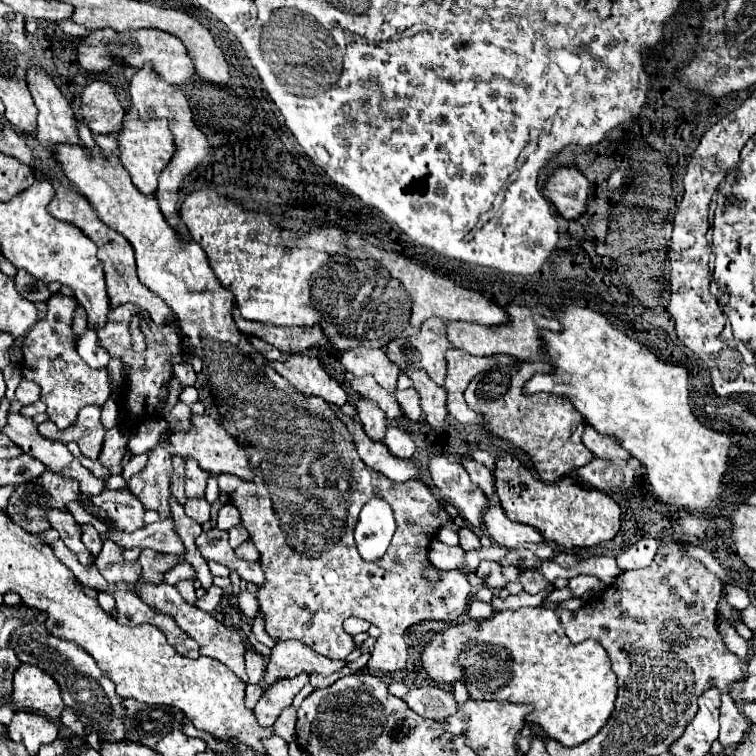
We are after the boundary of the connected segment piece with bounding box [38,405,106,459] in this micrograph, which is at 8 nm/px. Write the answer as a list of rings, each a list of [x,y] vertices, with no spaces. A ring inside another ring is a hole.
[[[88,405],[78,413],[78,419],[64,431],[60,431],[52,421],[44,421],[38,425],[40,433],[44,437],[60,441],[60,443],[70,443],[76,441],[82,453],[90,459],[98,459],[106,435],[106,427],[100,421],[100,407]]]

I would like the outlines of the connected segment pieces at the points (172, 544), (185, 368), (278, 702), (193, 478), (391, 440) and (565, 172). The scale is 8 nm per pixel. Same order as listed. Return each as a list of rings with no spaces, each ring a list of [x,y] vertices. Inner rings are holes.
[[[172,517],[150,523],[144,529],[138,529],[134,533],[110,533],[108,531],[106,537],[114,539],[122,549],[148,547],[148,549],[154,549],[158,553],[172,553],[172,555],[184,553],[184,545],[182,545],[180,537],[176,535]]]
[[[188,361],[176,365],[176,367],[174,367],[174,375],[180,379],[182,387],[184,387],[184,385],[194,385],[194,383],[196,383],[196,373],[194,373],[194,369],[192,369],[192,365],[190,365]]]
[[[300,673],[300,675],[292,677],[292,679],[286,679],[286,677],[284,677],[284,679],[274,681],[274,683],[264,691],[264,695],[260,697],[258,705],[254,707],[254,713],[256,713],[258,721],[260,721],[260,725],[264,725],[264,727],[272,725],[272,723],[278,719],[278,715],[292,703],[294,695],[296,695],[306,683],[308,683],[308,673]]]
[[[188,459],[186,461],[186,497],[204,497],[206,493],[206,483],[208,483],[208,473],[204,473],[196,461]]]
[[[388,427],[386,437],[384,437],[386,447],[392,451],[392,455],[400,457],[400,459],[410,459],[414,455],[414,441],[410,437],[408,431],[400,429],[400,427]]]
[[[564,167],[550,175],[544,187],[544,195],[556,205],[560,215],[568,221],[576,221],[586,213],[590,193],[588,179],[576,167]]]

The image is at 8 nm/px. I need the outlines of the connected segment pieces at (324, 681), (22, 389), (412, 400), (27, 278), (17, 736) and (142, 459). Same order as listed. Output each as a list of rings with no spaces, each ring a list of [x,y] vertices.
[[[344,667],[344,669],[340,669],[340,671],[336,671],[336,673],[332,673],[332,675],[328,675],[328,677],[324,677],[324,675],[310,675],[310,685],[314,687],[314,689],[318,689],[318,687],[328,687],[328,685],[332,685],[334,681],[338,681],[340,677],[344,677],[344,675],[350,675],[350,673],[354,673],[350,667]]]
[[[22,379],[18,389],[16,389],[16,399],[22,403],[22,405],[30,405],[30,403],[36,403],[40,399],[40,387],[32,381],[26,381]]]
[[[414,387],[404,389],[404,391],[396,391],[396,399],[404,411],[404,415],[412,421],[420,421],[422,419],[422,409],[420,409],[420,397],[414,391]]]
[[[22,269],[14,275],[14,283],[16,283],[18,293],[28,301],[48,301],[50,299],[50,291],[46,283],[36,281],[32,275],[24,273]]]
[[[20,709],[8,725],[8,735],[12,741],[24,743],[30,755],[36,755],[42,743],[54,743],[58,739],[58,727],[52,719],[40,713]]]
[[[142,453],[142,455],[132,455],[132,457],[130,457],[130,461],[126,463],[124,471],[122,471],[122,477],[128,481],[134,473],[138,473],[138,471],[146,465],[146,461],[148,461],[148,453]]]

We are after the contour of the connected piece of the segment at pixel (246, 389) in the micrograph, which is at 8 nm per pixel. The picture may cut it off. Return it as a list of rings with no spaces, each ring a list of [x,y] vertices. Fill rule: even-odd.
[[[58,143],[58,145],[54,147],[52,157],[54,157],[54,161],[62,167],[64,175],[66,175],[66,177],[78,187],[78,191],[90,201],[90,205],[96,209],[96,213],[100,215],[100,219],[102,219],[108,227],[112,227],[114,231],[122,233],[122,235],[132,243],[132,247],[134,247],[134,251],[136,251],[136,267],[138,267],[138,277],[140,277],[140,281],[142,281],[154,295],[158,295],[158,297],[160,297],[160,299],[174,311],[174,315],[176,315],[176,319],[178,319],[178,323],[180,323],[180,331],[182,331],[182,335],[188,339],[188,343],[190,343],[192,349],[194,349],[194,355],[196,355],[196,357],[202,361],[202,365],[204,365],[204,373],[206,373],[206,377],[208,377],[208,387],[210,387],[210,391],[212,391],[212,395],[214,395],[214,399],[216,399],[222,427],[228,431],[228,435],[236,437],[238,443],[240,443],[240,447],[248,453],[250,467],[252,467],[252,471],[254,471],[254,479],[252,479],[252,481],[244,481],[244,479],[240,479],[240,477],[236,477],[236,475],[220,473],[220,475],[218,475],[218,485],[220,485],[220,491],[224,491],[224,493],[230,495],[232,505],[240,511],[244,529],[250,533],[250,541],[252,541],[252,543],[256,545],[256,549],[260,551],[260,565],[262,565],[262,571],[264,571],[266,581],[264,581],[264,585],[258,585],[258,601],[260,601],[260,611],[262,611],[262,615],[264,615],[264,627],[266,627],[266,633],[268,633],[270,637],[274,637],[274,639],[280,639],[280,641],[282,641],[282,639],[298,639],[298,641],[304,641],[304,643],[306,643],[308,647],[312,647],[316,653],[320,653],[320,655],[324,655],[324,657],[330,657],[330,659],[346,659],[346,657],[352,653],[352,649],[354,649],[354,641],[352,641],[352,637],[342,629],[342,621],[344,621],[346,617],[350,617],[350,615],[356,615],[356,617],[362,617],[362,619],[370,621],[372,625],[380,627],[380,631],[382,631],[380,637],[376,639],[374,651],[372,651],[370,661],[368,661],[366,667],[368,667],[368,669],[380,669],[380,671],[398,671],[398,669],[402,669],[402,667],[406,665],[406,655],[408,655],[408,647],[406,647],[406,643],[404,643],[404,631],[406,631],[410,625],[420,623],[420,621],[426,621],[426,619],[434,619],[434,621],[456,621],[456,619],[460,619],[460,615],[462,615],[462,613],[466,611],[466,607],[468,607],[468,595],[470,595],[470,589],[472,589],[468,577],[466,577],[460,569],[438,571],[438,575],[440,575],[438,581],[430,581],[430,579],[426,579],[426,577],[422,575],[426,569],[432,567],[432,563],[428,561],[428,555],[426,555],[426,553],[428,553],[428,545],[430,545],[432,537],[440,531],[444,519],[450,519],[450,515],[448,515],[448,513],[444,511],[444,507],[440,505],[436,493],[432,493],[420,479],[410,479],[410,481],[406,481],[406,483],[394,483],[394,481],[388,479],[388,477],[386,477],[386,479],[380,479],[380,475],[378,475],[376,471],[370,471],[370,469],[364,465],[364,461],[362,461],[360,455],[356,453],[356,445],[354,445],[354,441],[352,441],[352,435],[348,433],[348,429],[346,429],[346,425],[340,421],[340,417],[332,411],[332,407],[330,407],[326,401],[322,401],[320,397],[308,397],[308,395],[296,391],[288,381],[284,381],[284,377],[280,377],[274,369],[270,369],[268,359],[264,359],[264,357],[252,347],[248,335],[244,335],[244,333],[236,327],[234,317],[232,317],[232,309],[236,307],[234,295],[232,295],[228,289],[224,289],[224,287],[216,281],[216,275],[212,273],[212,269],[210,269],[210,265],[208,265],[208,259],[206,259],[206,253],[202,251],[202,247],[196,245],[196,241],[192,241],[192,239],[184,241],[184,239],[176,233],[176,229],[172,229],[172,227],[168,225],[168,221],[166,221],[164,215],[160,213],[160,207],[158,207],[156,197],[154,197],[154,195],[142,195],[142,193],[132,185],[132,181],[130,181],[130,177],[128,177],[128,171],[124,169],[124,165],[122,165],[122,161],[120,161],[118,155],[114,155],[114,153],[106,155],[106,153],[102,153],[102,151],[90,151],[90,149],[84,147],[84,145]],[[372,497],[384,499],[386,503],[392,505],[394,517],[396,517],[396,533],[394,533],[391,544],[382,559],[378,559],[378,561],[374,561],[374,563],[368,563],[368,561],[364,561],[364,559],[356,553],[356,543],[354,543],[354,533],[352,533],[352,529],[354,529],[354,525],[356,525],[356,517],[358,517],[360,509],[362,509],[364,503],[368,503]]]

